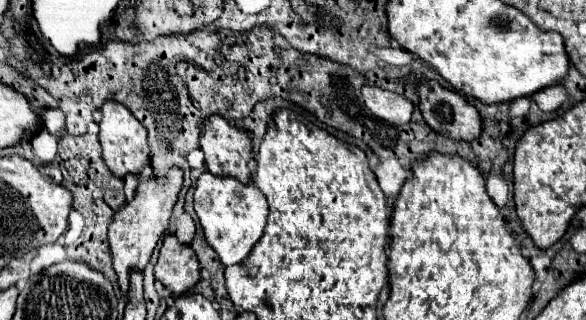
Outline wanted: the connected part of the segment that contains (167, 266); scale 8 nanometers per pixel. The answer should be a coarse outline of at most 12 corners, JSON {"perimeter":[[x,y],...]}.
{"perimeter":[[164,236],[154,274],[174,296],[200,280],[188,244]]}

